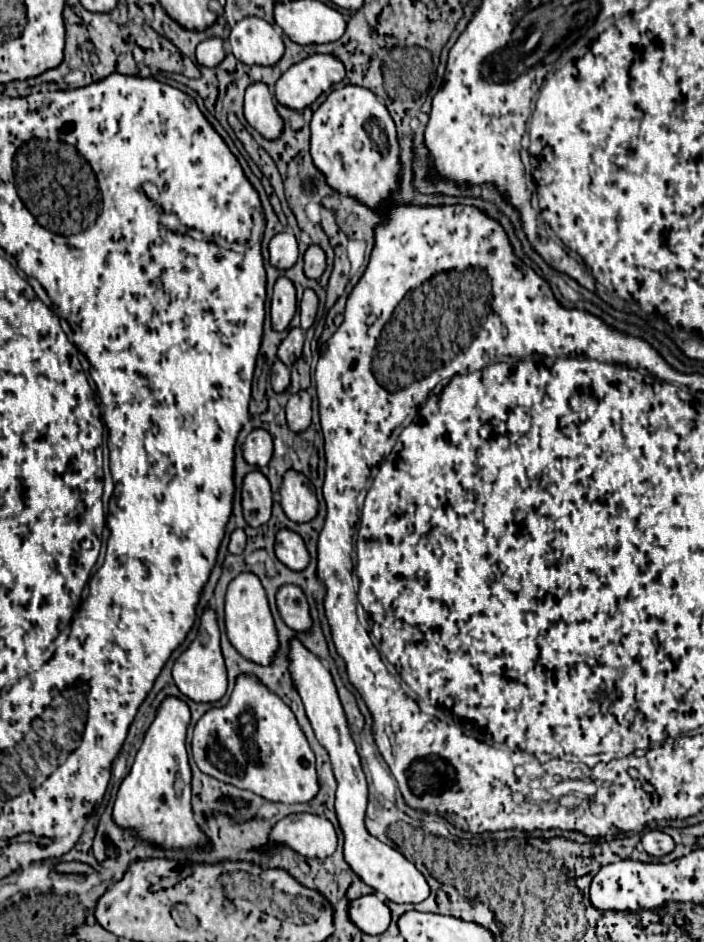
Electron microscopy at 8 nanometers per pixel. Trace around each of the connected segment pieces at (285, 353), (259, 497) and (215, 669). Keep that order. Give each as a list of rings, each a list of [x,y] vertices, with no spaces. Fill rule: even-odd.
[[[290,328],[288,336],[280,342],[276,356],[286,366],[292,366],[302,356],[302,344],[304,344],[304,332],[300,328]]]
[[[258,470],[248,472],[242,484],[244,494],[244,518],[250,526],[262,526],[272,514],[272,490],[266,476]]]
[[[206,608],[200,618],[198,636],[190,642],[190,646],[176,658],[172,668],[172,678],[180,692],[194,702],[216,702],[226,694],[226,666],[220,652],[220,630],[216,622],[216,612]]]

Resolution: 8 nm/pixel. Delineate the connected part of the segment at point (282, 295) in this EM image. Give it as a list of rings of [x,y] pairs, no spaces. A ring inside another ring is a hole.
[[[280,276],[274,284],[272,292],[272,304],[270,304],[270,316],[272,316],[272,328],[276,332],[282,332],[288,328],[292,316],[296,312],[296,290],[294,284],[286,278]]]

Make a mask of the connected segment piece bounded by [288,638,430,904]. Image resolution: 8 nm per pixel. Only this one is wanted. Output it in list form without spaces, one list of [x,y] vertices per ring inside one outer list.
[[[292,638],[288,642],[290,652],[288,652],[288,670],[292,676],[292,682],[304,702],[306,716],[316,732],[318,742],[328,750],[330,760],[332,760],[332,770],[334,778],[338,782],[336,788],[336,816],[344,834],[344,860],[348,866],[360,876],[360,880],[368,886],[372,886],[376,892],[380,892],[386,900],[392,902],[412,902],[418,904],[424,898],[428,898],[430,888],[424,880],[424,876],[416,870],[412,862],[408,862],[396,848],[382,844],[376,840],[366,828],[364,828],[364,814],[366,814],[366,798],[368,798],[368,784],[360,766],[360,758],[356,752],[356,746],[350,738],[348,724],[344,718],[342,704],[338,700],[336,686],[332,682],[330,672],[322,666],[322,662],[304,648],[304,644],[298,638]]]

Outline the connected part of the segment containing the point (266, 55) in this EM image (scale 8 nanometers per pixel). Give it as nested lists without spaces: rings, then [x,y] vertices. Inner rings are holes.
[[[242,18],[230,32],[230,50],[242,64],[274,66],[284,56],[282,34],[262,18]]]

